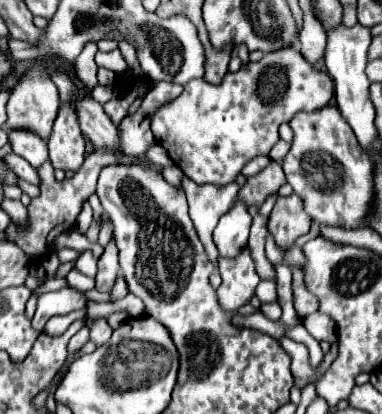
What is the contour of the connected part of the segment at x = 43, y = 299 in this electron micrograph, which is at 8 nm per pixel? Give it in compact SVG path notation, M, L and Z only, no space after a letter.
M61 288L61 290L41 293L38 297L35 316L33 316L33 328L41 332L45 322L51 316L69 314L73 310L83 310L85 302L87 302L85 292L77 288Z

